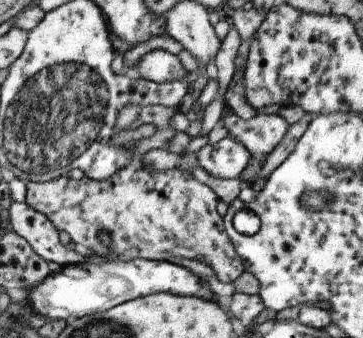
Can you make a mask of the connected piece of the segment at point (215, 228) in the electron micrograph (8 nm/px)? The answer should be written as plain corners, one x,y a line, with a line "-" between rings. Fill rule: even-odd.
162,105
123,108
115,120
116,132
135,130
144,124
154,124
157,130
151,138
143,138
135,142
135,146
131,146
131,160
125,168
117,170
111,178
103,181
91,180
86,176
80,180
74,180
67,175
45,182
29,181
26,183
25,204
29,204
31,210
41,212
55,226
57,232
68,233
71,242
90,248
94,255
103,256
109,262
132,259
157,261
159,254
170,253
202,262
215,272
220,282
232,283
245,272
245,266
241,264
243,260
237,258
235,248
231,246
231,240
225,232
222,217
217,213
216,207
219,201
217,194
209,186
195,180
188,170
173,167
162,172
149,172
143,166
143,154
147,154
149,150
166,149
167,142
177,134
175,126
171,124
176,111
177,108
-
103,232
111,236
109,244
103,244

